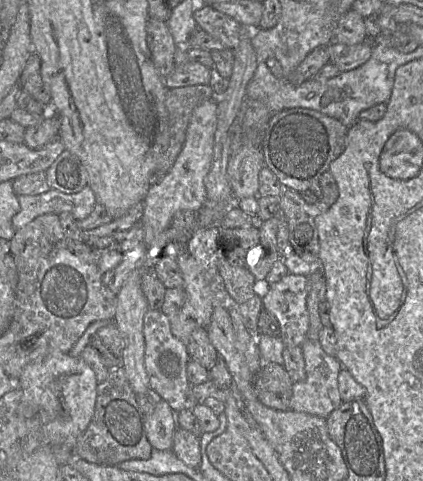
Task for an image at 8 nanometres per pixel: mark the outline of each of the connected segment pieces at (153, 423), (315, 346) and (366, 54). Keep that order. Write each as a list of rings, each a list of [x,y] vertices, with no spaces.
[[[163,399],[150,415],[146,415],[145,428],[148,441],[156,450],[171,450],[174,433],[178,427],[176,413]]]
[[[306,338],[301,348],[305,360],[306,378],[293,383],[290,410],[327,419],[330,413],[342,403],[338,389],[338,375],[343,366],[336,357],[328,355],[323,350],[319,340]]]
[[[370,40],[354,45],[332,41],[326,47],[329,63],[334,64],[340,72],[353,70],[361,66],[371,57],[372,53],[372,42]]]

